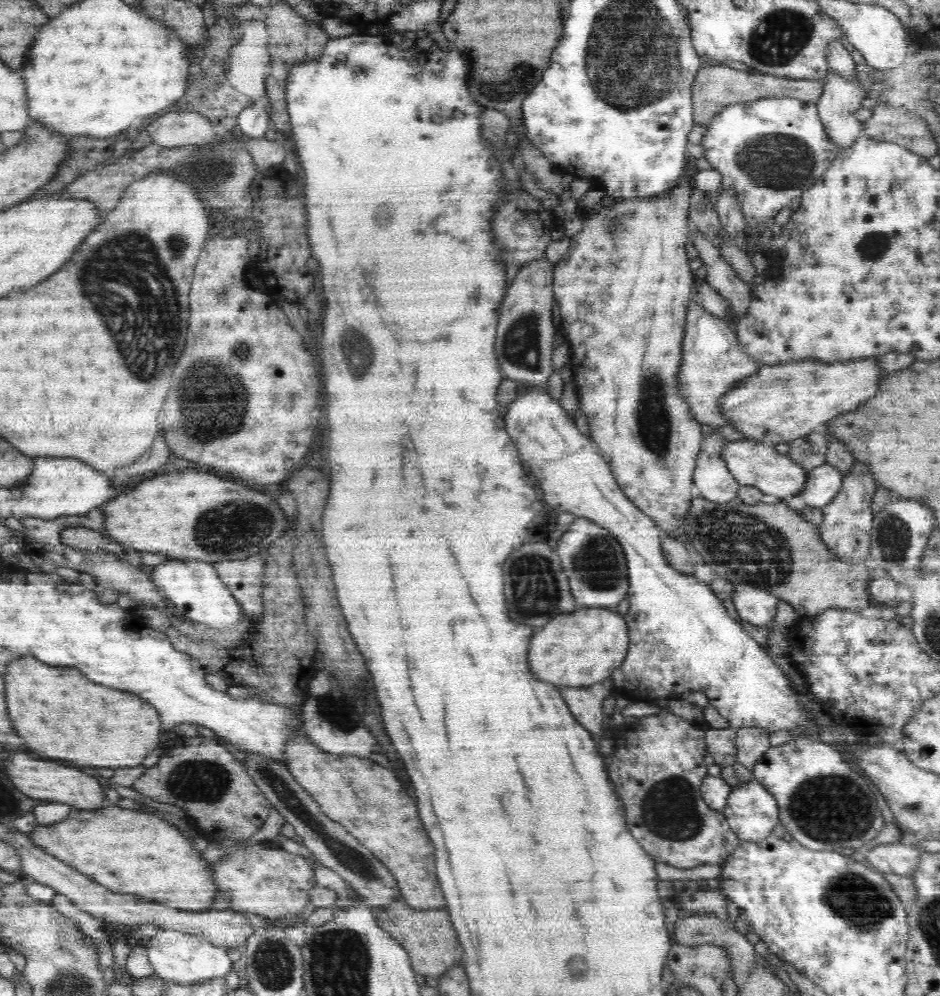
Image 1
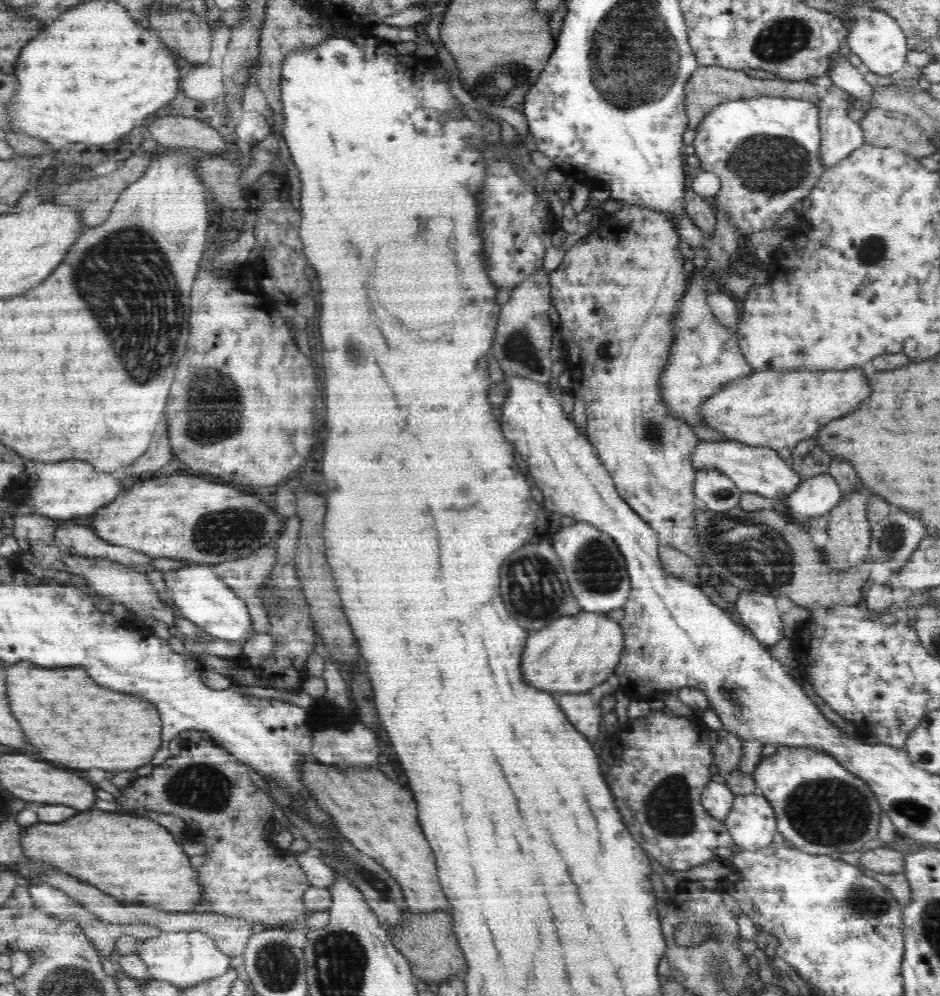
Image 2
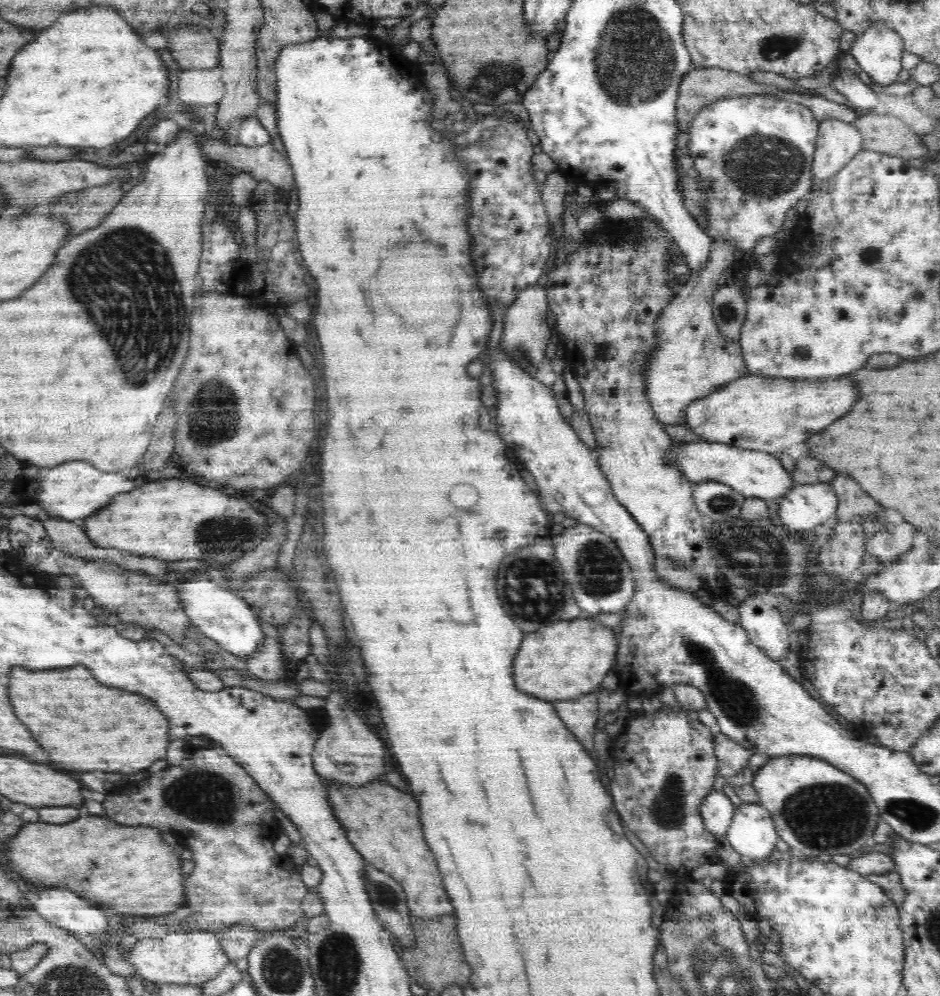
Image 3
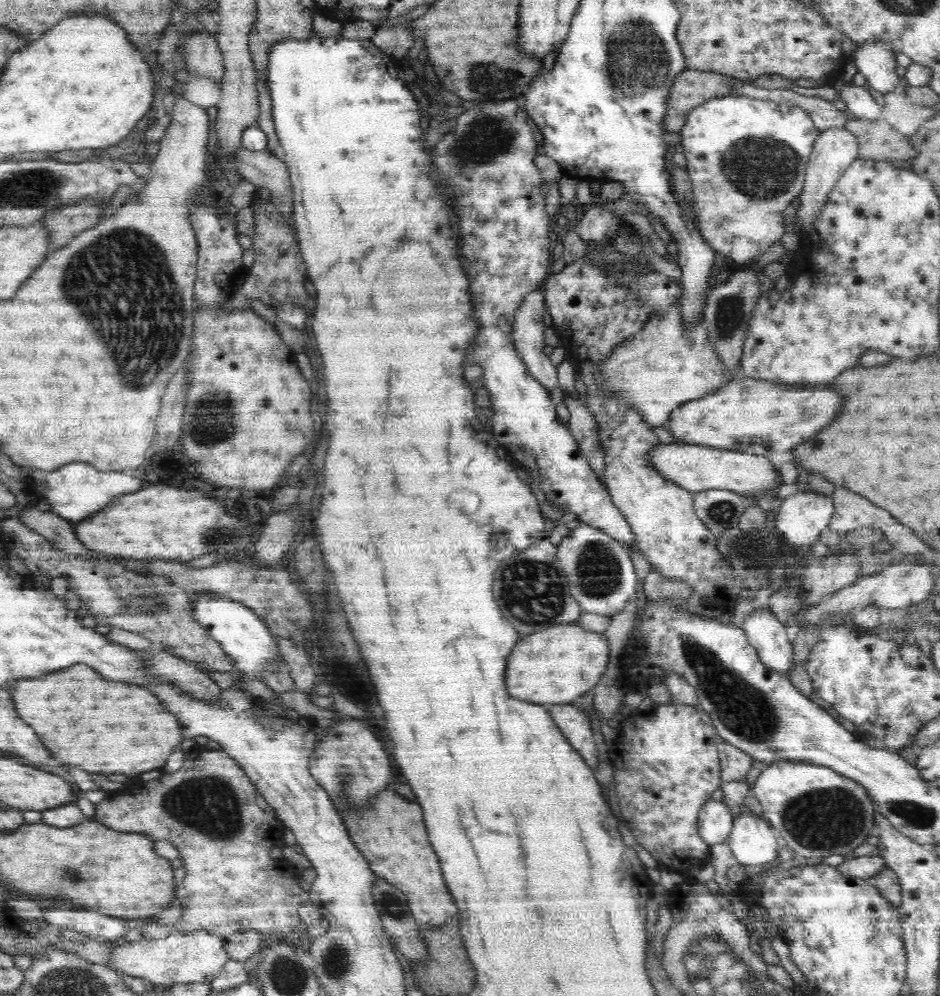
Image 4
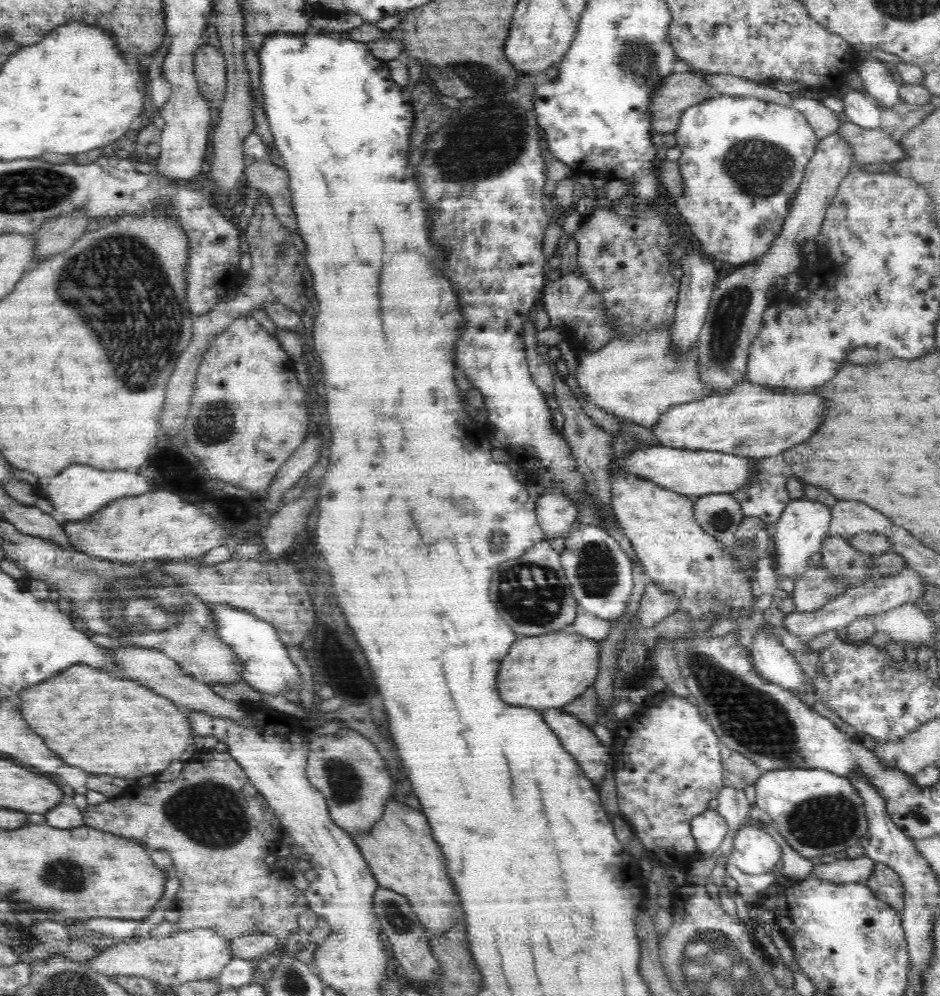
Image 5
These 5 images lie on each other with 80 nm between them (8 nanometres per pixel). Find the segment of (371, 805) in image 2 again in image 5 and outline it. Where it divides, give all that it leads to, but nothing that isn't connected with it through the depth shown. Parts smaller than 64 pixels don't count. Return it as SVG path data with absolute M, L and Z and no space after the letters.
M390 800L384 807L380 820L354 842L379 886L405 896L429 934L446 934L462 920L462 907L459 906L458 894L455 894L454 886L451 886L450 877L446 874L442 851L439 850L424 815L404 806L404 803L396 804Z

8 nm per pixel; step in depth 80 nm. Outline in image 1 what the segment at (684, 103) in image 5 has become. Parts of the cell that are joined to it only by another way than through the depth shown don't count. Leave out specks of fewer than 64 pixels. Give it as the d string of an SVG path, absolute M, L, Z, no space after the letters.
M703 65L694 80L693 116L694 124L707 125L712 123L721 112L728 107L736 105L756 103L758 100L773 98L789 98L798 101L809 101L816 105L823 92L821 80L790 79L789 77L778 77L768 74L749 74L740 70L733 70L726 65Z

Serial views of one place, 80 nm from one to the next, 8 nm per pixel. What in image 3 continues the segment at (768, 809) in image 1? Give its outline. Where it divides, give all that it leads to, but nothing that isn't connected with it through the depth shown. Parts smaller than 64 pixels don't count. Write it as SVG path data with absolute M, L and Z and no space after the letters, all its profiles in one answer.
M736 801L726 837L742 858L756 860L770 856L778 836L773 817L762 804Z

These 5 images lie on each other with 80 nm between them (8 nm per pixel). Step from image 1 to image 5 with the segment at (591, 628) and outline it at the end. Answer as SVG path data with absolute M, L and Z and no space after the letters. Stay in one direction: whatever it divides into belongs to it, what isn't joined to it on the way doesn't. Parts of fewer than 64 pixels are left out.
M559 629L542 636L522 637L512 644L497 672L497 688L510 704L526 708L561 708L575 703L578 696L592 689L601 669L600 641L581 633Z

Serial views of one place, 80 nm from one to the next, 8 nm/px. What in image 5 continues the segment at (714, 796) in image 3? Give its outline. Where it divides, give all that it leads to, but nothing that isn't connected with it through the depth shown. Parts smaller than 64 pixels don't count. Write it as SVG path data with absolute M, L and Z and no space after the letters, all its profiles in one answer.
M717 809L706 810L695 816L691 823L692 835L704 859L716 859L715 850L722 844L727 833L727 824Z

